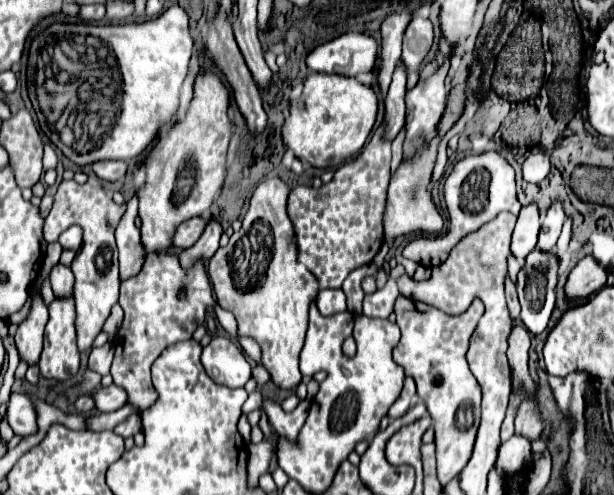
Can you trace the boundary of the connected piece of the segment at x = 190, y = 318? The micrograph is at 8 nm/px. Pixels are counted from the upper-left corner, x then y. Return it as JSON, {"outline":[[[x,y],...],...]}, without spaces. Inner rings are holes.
{"outline":[[[152,252],[152,256],[146,256],[142,270],[122,282],[120,304],[124,308],[124,322],[114,338],[110,374],[114,378],[114,384],[126,390],[128,404],[142,412],[156,400],[154,386],[150,382],[152,362],[164,348],[192,338],[194,330],[204,324],[206,306],[214,304],[212,286],[204,270],[204,262],[198,260],[192,268],[182,268],[178,254]]]}

